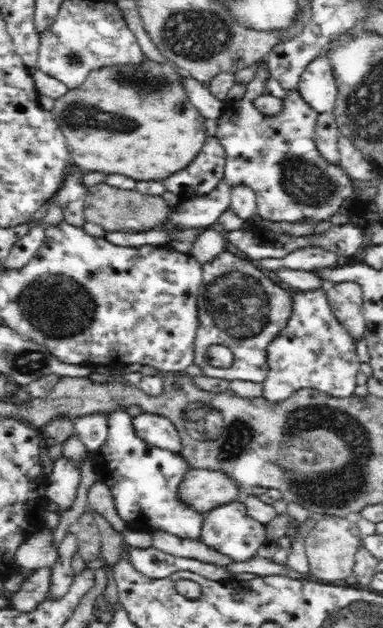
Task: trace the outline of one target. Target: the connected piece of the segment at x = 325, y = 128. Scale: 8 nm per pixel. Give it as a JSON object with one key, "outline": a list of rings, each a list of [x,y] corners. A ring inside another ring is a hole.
{"outline":[[[333,112],[318,113],[314,135],[315,144],[317,150],[321,153],[321,158],[329,164],[336,165],[339,163],[339,132]]]}

